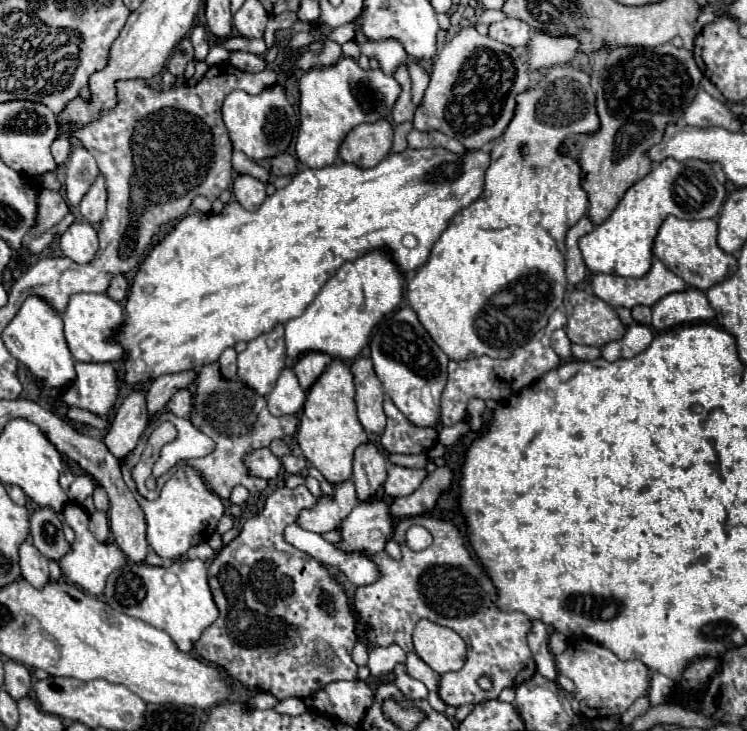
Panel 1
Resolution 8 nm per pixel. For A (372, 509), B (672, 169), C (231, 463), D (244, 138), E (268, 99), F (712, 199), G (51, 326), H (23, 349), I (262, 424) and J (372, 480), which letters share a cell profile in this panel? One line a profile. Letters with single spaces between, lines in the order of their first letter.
A
B F
C I
D E
G H
J

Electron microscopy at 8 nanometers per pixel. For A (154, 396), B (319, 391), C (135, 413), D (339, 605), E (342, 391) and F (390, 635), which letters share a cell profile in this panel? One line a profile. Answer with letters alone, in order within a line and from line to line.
A
B E
C
D
F

